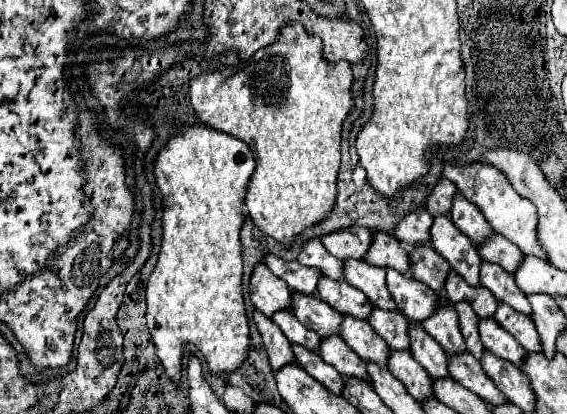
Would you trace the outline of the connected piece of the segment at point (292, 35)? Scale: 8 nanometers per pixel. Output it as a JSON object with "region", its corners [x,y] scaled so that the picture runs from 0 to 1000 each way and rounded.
{"region":[[[510,58],[499,68],[492,97],[443,135],[429,169],[365,174],[333,198],[337,256],[351,295],[429,338],[450,372],[457,420],[450,415],[443,430],[432,498],[446,541],[499,594],[513,594],[538,551],[573,531],[591,498],[601,314],[623,261],[619,203],[619,159],[612,150],[577,155],[566,135],[563,97],[556,97],[556,87],[541,87],[534,58]]]}

